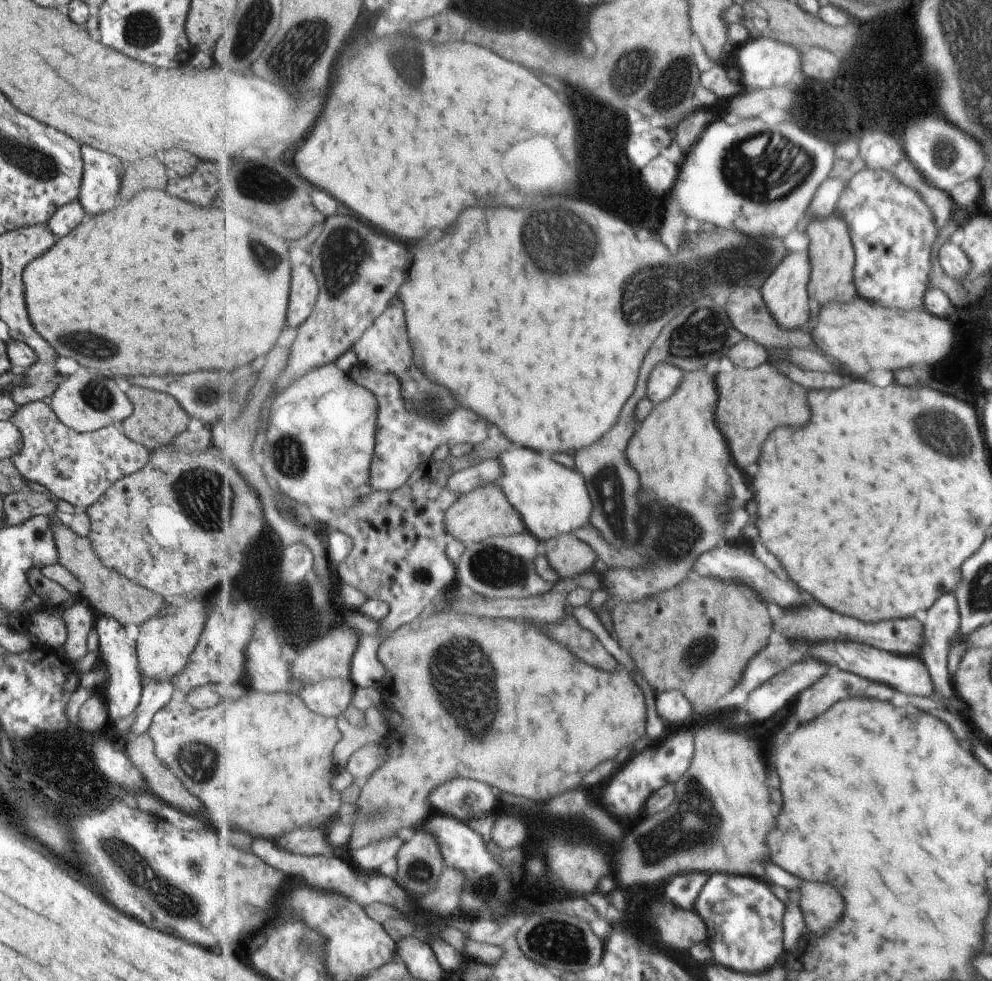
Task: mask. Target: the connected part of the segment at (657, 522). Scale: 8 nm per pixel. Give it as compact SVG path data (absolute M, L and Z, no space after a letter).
M704 369L685 371L681 384L671 398L657 404L653 414L639 423L629 442L629 464L639 470L643 488L657 490L659 496L651 502L653 518L647 522L645 538L639 540L639 547L645 549L649 558L649 568L610 568L602 574L604 589L609 594L606 606L610 614L621 604L643 602L649 596L685 584L689 572L696 571L697 558L715 548L723 538L723 522L719 516L725 512L723 502L733 496L733 486L727 472L731 448L716 422L720 401L716 376Z

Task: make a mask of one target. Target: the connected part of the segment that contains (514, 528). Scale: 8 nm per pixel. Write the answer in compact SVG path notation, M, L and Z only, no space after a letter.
M497 483L478 487L471 493L463 495L452 508L449 508L447 521L446 527L452 539L458 538L467 546L497 536L509 537L527 531L527 525L521 513L513 507L505 496L503 488Z

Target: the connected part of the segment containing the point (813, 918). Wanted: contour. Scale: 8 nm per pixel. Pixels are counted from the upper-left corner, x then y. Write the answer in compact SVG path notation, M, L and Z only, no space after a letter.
M801 880L798 897L806 926L815 934L825 934L843 916L845 900L831 884Z

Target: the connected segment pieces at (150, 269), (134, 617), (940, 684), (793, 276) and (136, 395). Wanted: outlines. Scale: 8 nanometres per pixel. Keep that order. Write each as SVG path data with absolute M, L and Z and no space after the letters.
M141 190L137 196L133 196L131 200L125 200L125 202L119 202L119 204L115 204L111 210L107 210L107 212L99 212L99 214L95 214L95 216L91 216L89 220L85 220L85 222L81 222L77 226L77 228L73 228L68 234L64 236L57 237L55 243L46 251L42 253L40 256L33 258L28 264L25 264L25 267L22 271L22 282L24 289L24 302L25 308L27 308L27 317L29 318L29 322L33 326L33 330L57 352L57 355L61 357L61 352L63 352L63 356L71 356L77 364L81 364L81 366L87 366L87 368L95 368L95 370L109 370L109 372L113 372L115 370L115 356L117 356L117 352L121 350L121 354L129 354L129 360L133 360L133 372L137 370L137 372L141 372L141 374L145 374L145 372L153 372L153 374L185 374L185 372L193 372L193 370L225 370L225 372L229 372L229 370L233 370L233 368L237 368L237 366L243 366L243 364L249 364L249 362L253 362L255 358L259 358L259 356L265 356L267 352L271 352L271 348L275 346L275 342L277 342L277 338L279 338L279 334L282 334L285 326L288 326L289 322L289 304L291 303L291 291L292 291L292 261L290 260L290 253L288 248L288 239L280 237L279 235L272 234L271 230L264 228L259 224L253 224L251 222L251 218L239 218L239 216L235 216L235 214L223 214L223 212L219 212L217 208L213 208L213 206L207 206L207 208L201 208L201 206L195 206L195 204L191 204L191 202L185 202L185 200L179 200L179 198L173 198L173 196L167 196L167 194L163 194L163 192L159 192L159 190Z
M53 513L48 514L48 516L49 520L53 520L53 524L49 524L49 526L53 532L58 564L79 580L81 588L79 588L77 596L91 609L93 608L101 615L117 620L121 626L133 624L138 627L165 606L164 599L160 595L133 584L132 581L121 577L121 574L101 566L101 562L93 554L93 548L91 548L87 537L81 538L81 536L73 534L68 526L63 526L53 516Z
M951 593L943 594L934 604L933 608L929 608L925 620L921 621L921 630L923 630L923 640L921 640L921 648L917 650L915 656L921 664L925 664L927 674L930 675L932 684L934 685L934 694L943 699L950 699L955 696L952 690L949 672L947 672L947 656L949 648L955 638L958 636L959 614L955 596Z
M810 248L802 252L791 252L777 269L769 276L762 288L763 298L767 308L771 310L773 318L779 322L781 328L789 332L806 330L805 322L809 318L808 285L812 277L812 260Z
M131 386L125 394L133 406L133 413L118 426L126 438L136 444L141 444L148 451L172 445L175 436L195 426L181 406L171 396L163 392Z

